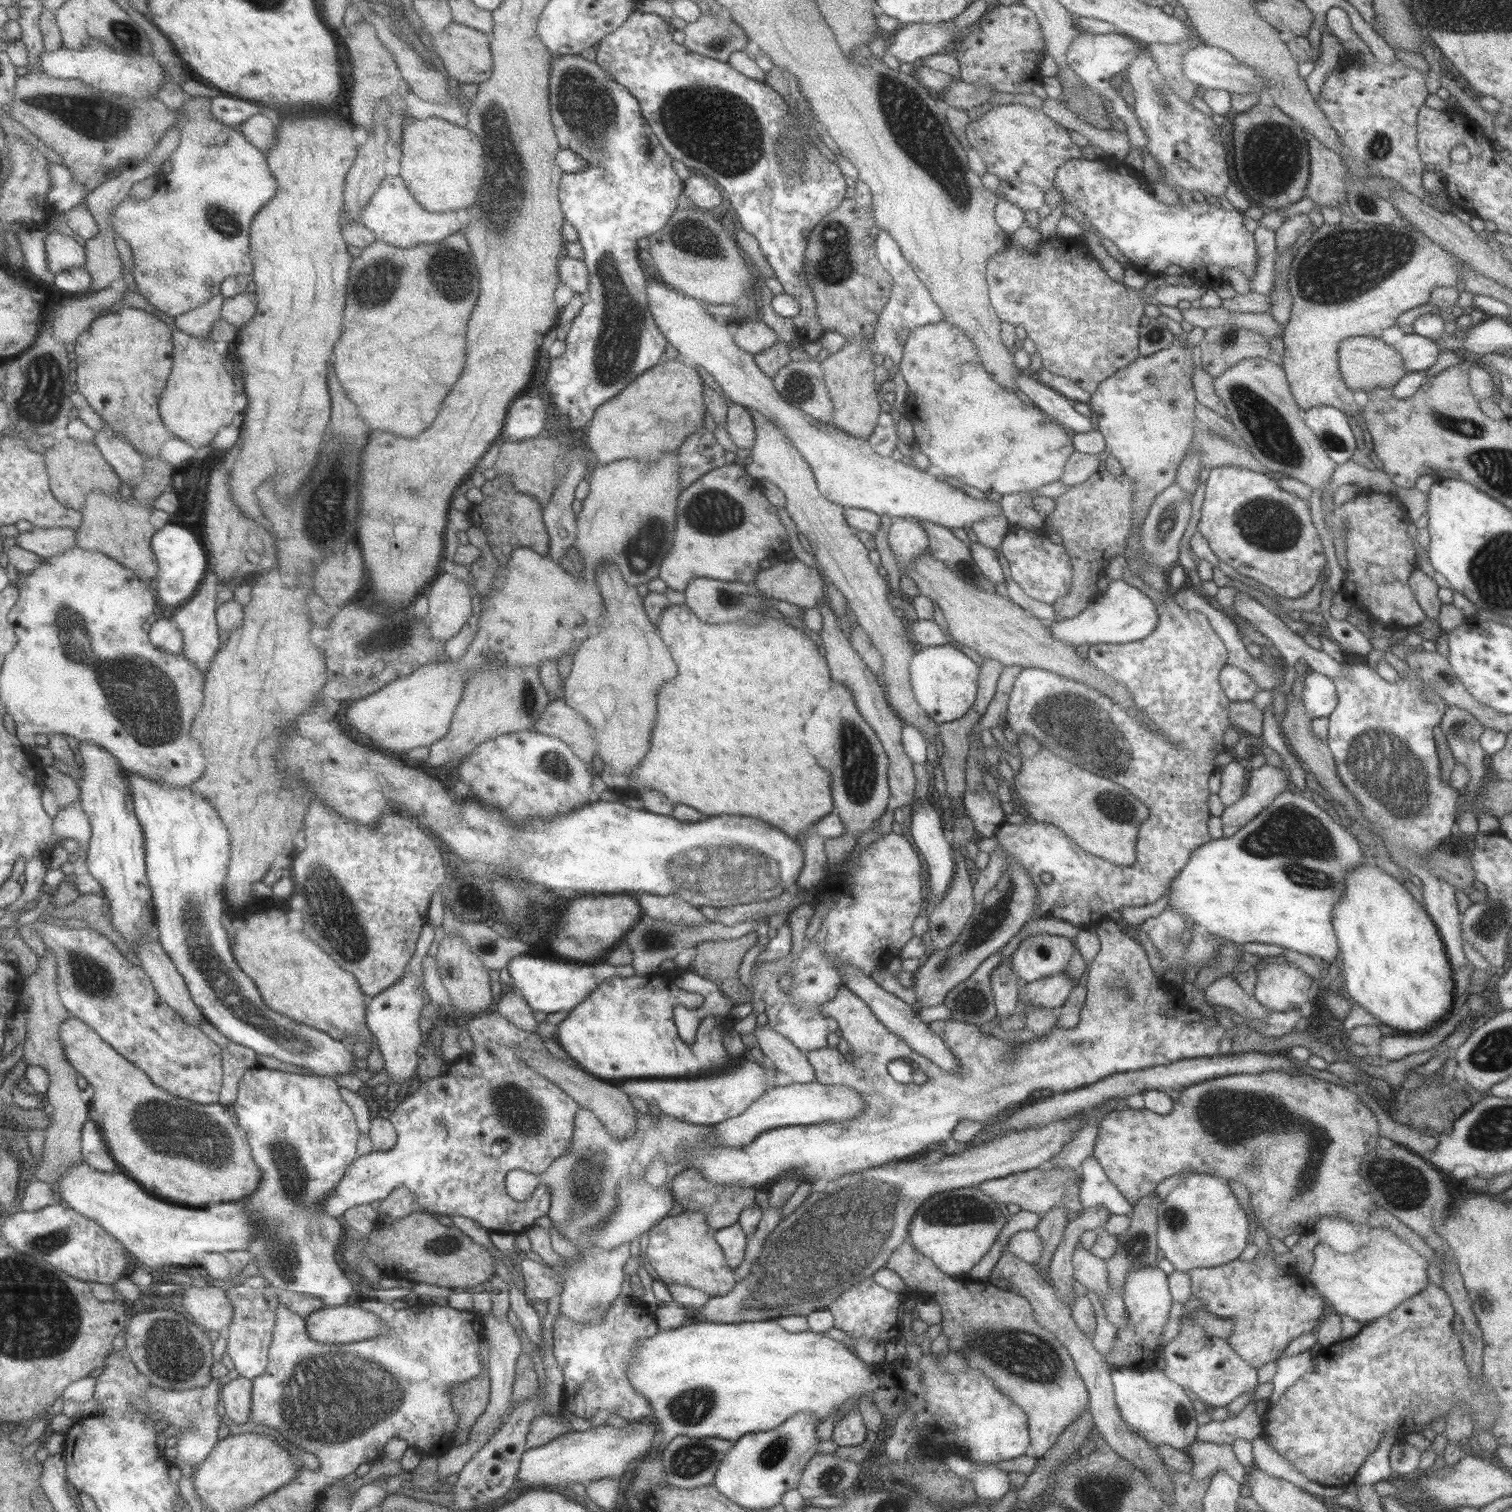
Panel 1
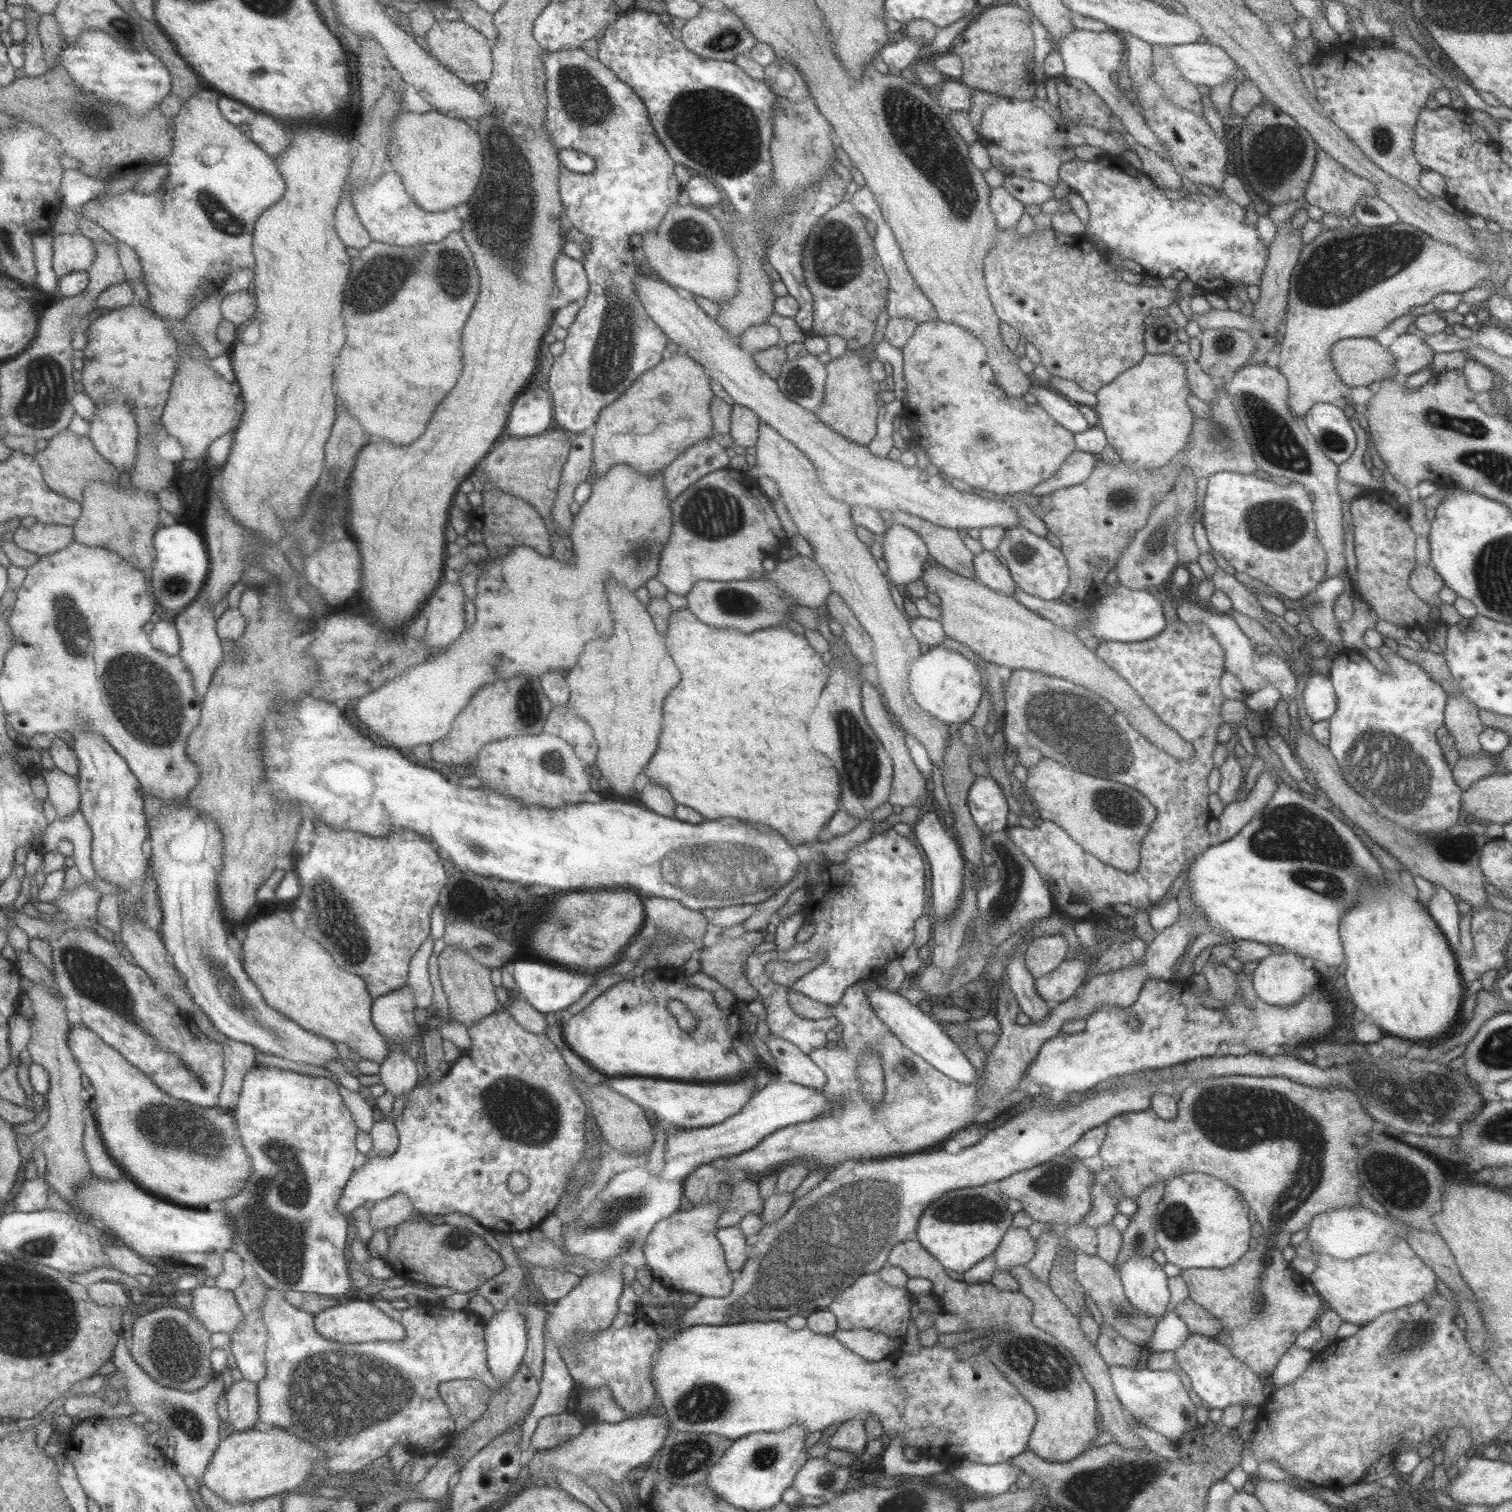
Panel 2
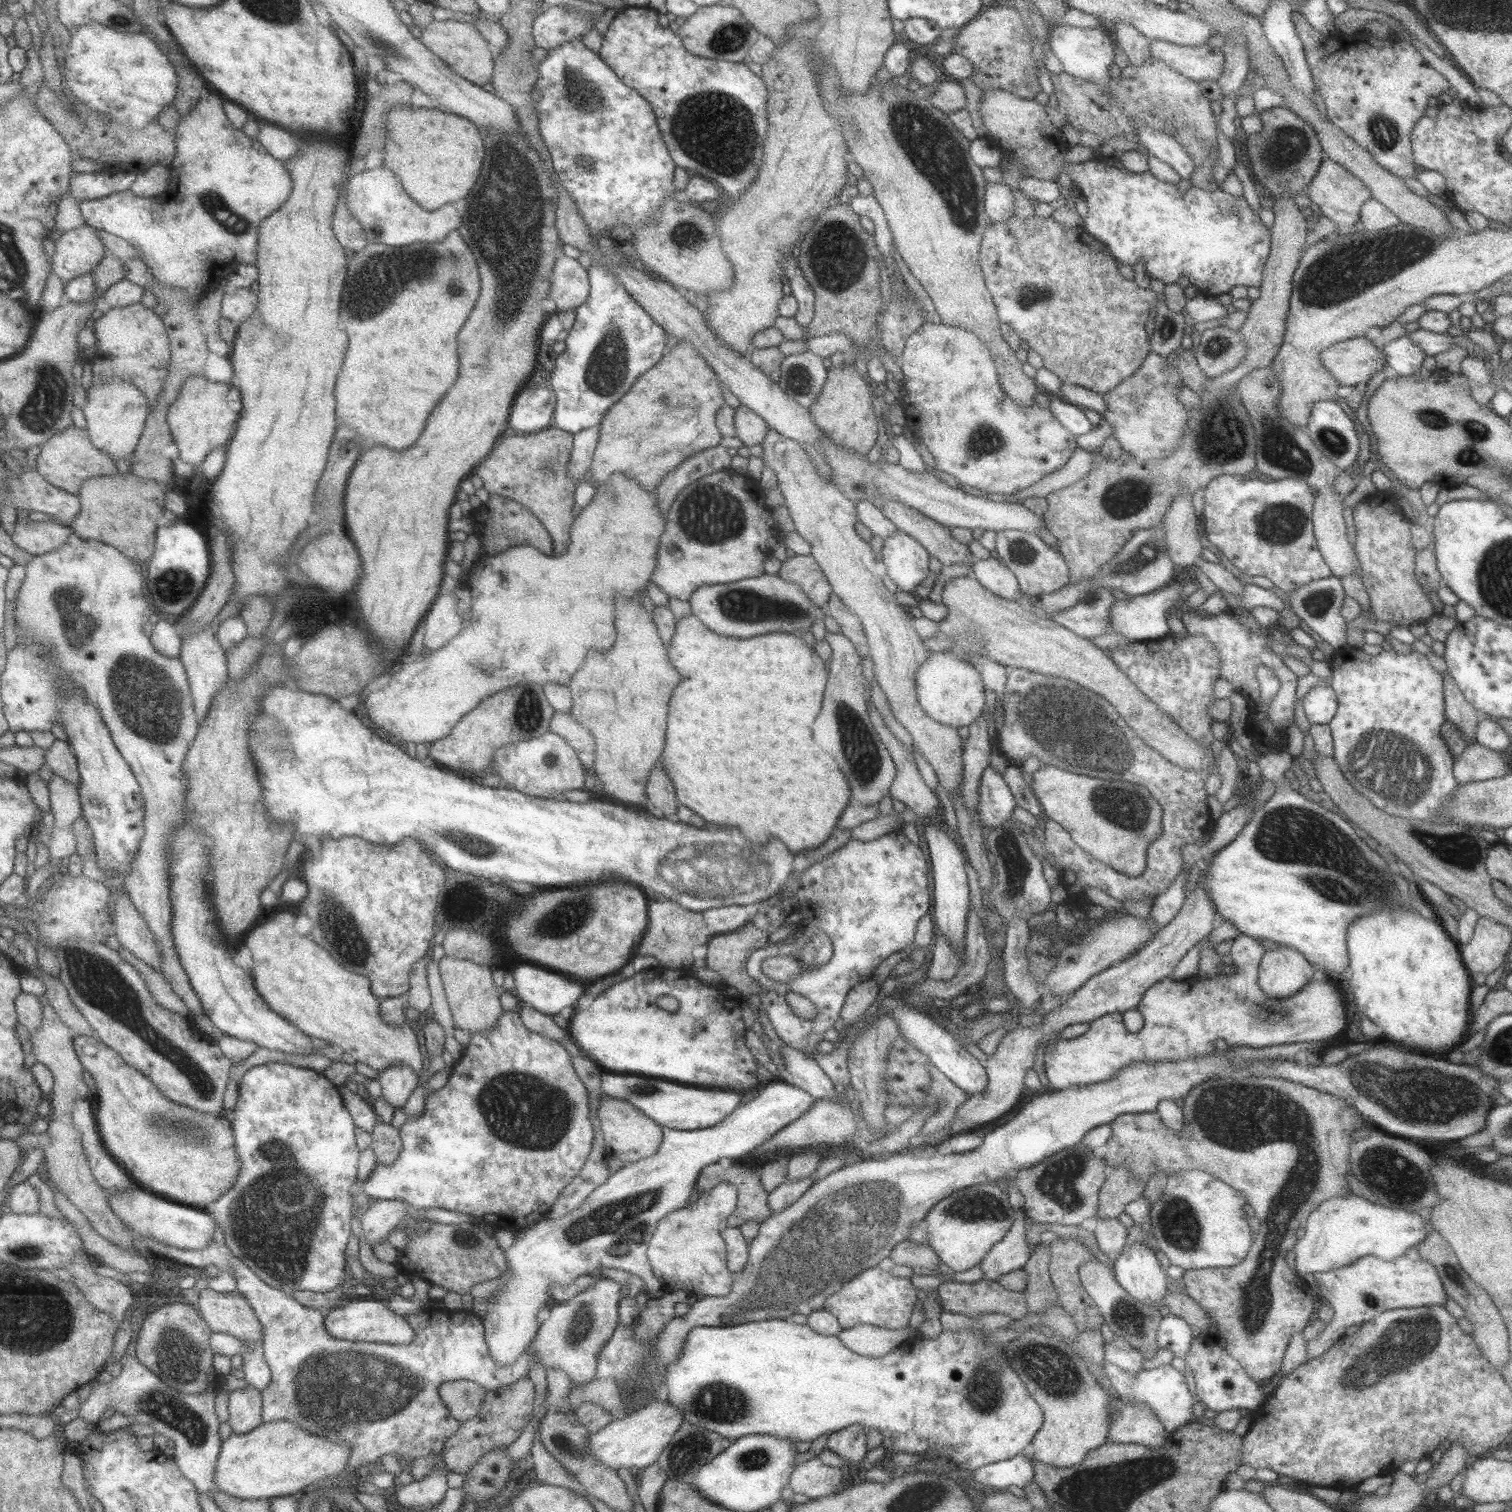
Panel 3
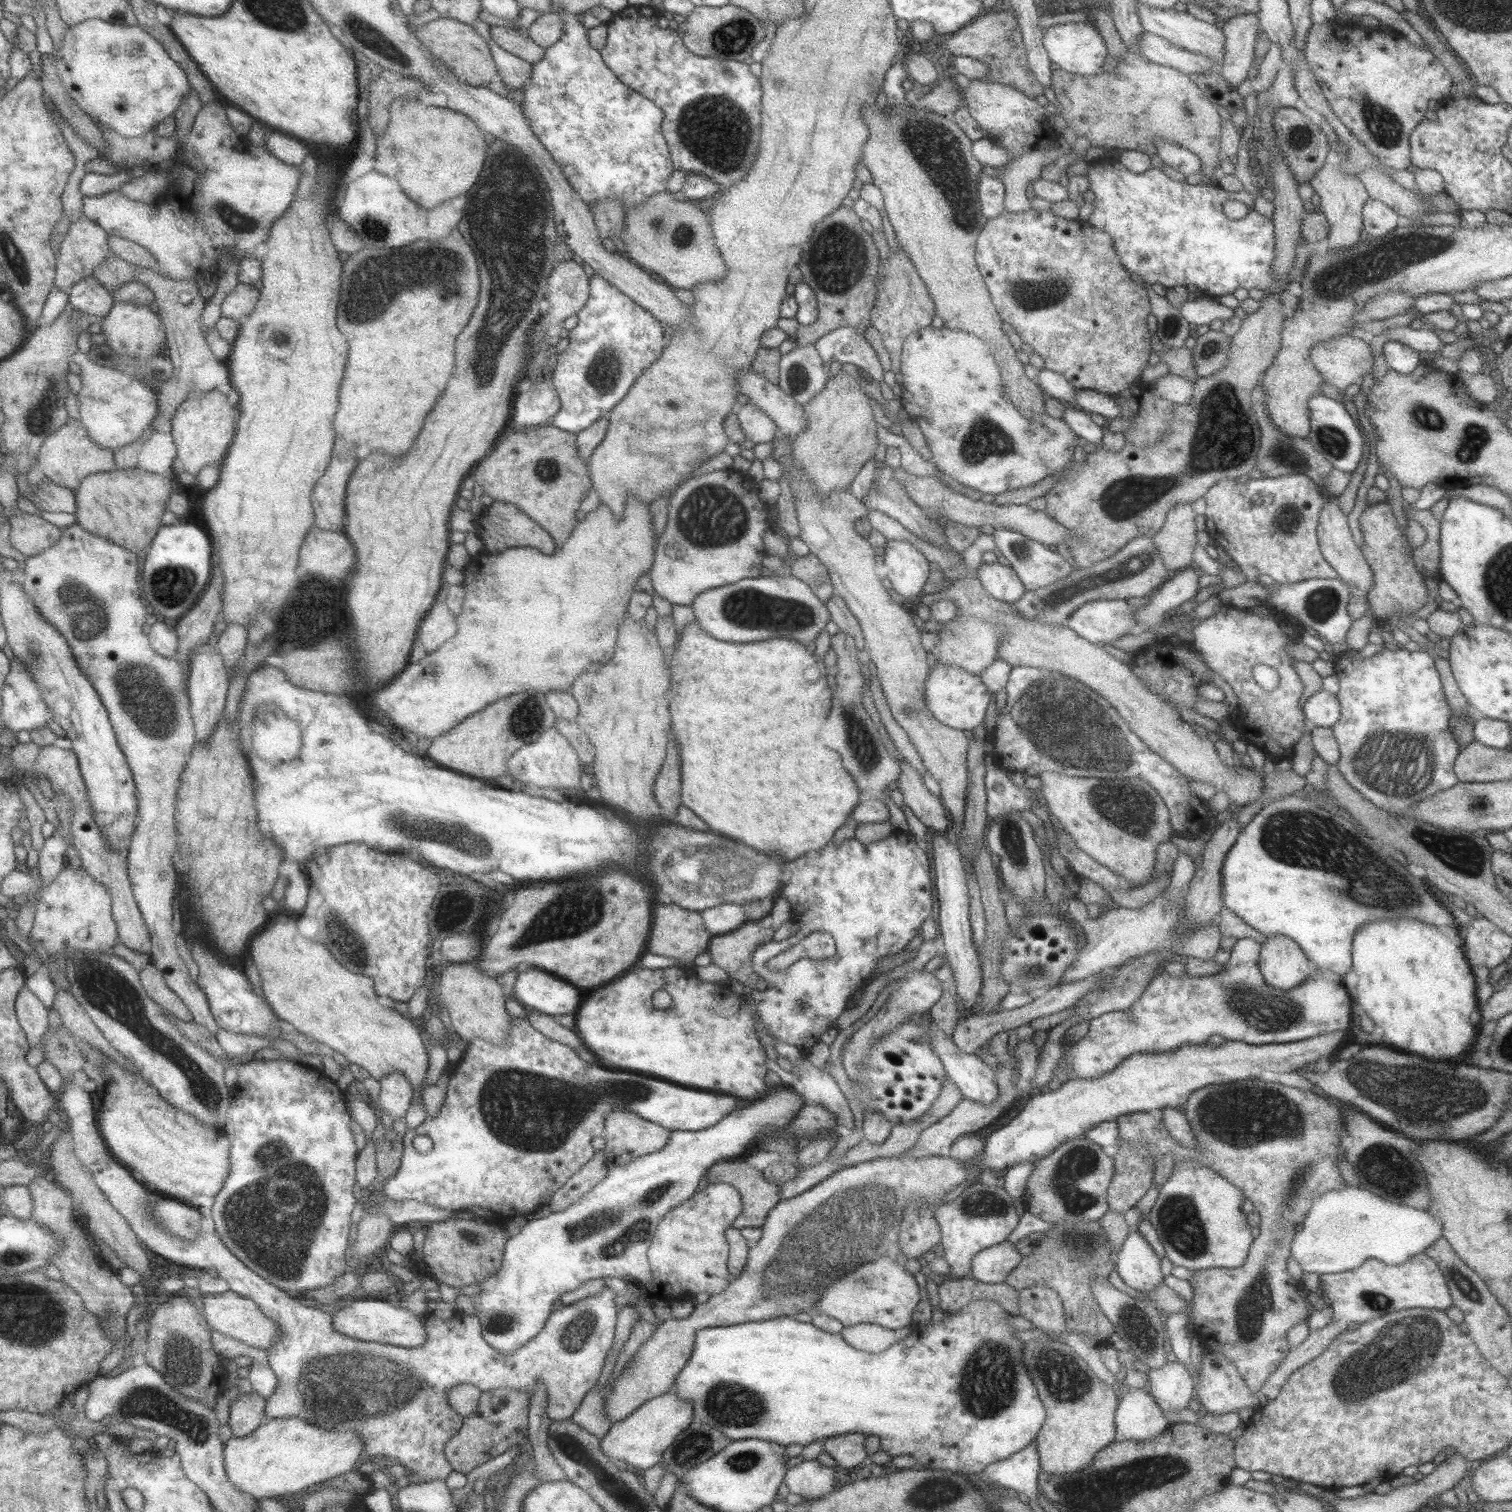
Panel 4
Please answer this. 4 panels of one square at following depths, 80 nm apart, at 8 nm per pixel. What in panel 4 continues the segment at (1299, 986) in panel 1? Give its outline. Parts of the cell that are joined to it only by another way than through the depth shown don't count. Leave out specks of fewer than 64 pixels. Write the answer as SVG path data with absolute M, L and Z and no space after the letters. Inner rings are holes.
M1269 936L1260 945L1258 968L1265 985L1287 991L1303 982L1313 966L1293 940Z

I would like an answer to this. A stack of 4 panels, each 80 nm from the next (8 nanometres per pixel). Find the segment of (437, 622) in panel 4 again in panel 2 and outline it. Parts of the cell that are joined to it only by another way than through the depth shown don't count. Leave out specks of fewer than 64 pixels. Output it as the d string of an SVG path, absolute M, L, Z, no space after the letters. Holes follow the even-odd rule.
M444 578L423 606L427 627L423 642L430 647L442 650L452 644L465 630L463 626L463 600L465 595L458 582L448 582Z

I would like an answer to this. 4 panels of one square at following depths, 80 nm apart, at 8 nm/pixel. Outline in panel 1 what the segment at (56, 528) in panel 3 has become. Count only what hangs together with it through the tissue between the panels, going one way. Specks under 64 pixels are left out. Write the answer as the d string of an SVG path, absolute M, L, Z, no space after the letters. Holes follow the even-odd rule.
M34 527L29 532L20 533L16 540L20 548L33 552L46 560L65 555L67 551L78 546L77 531L71 528Z

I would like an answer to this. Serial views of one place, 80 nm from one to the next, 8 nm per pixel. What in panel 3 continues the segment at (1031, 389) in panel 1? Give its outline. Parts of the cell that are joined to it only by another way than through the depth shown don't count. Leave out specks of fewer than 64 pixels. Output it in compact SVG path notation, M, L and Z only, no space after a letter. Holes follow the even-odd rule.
M1045 393L1049 401L1050 413L1071 434L1079 436L1087 434L1094 426L1085 418L1084 412L1078 406L1068 403L1060 396Z

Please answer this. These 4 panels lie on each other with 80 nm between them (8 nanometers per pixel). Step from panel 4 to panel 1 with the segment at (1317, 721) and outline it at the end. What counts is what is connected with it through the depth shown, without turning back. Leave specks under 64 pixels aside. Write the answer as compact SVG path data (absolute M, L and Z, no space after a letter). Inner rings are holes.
M1307 671L1303 682L1302 701L1307 712L1313 717L1328 717L1338 701L1332 679Z

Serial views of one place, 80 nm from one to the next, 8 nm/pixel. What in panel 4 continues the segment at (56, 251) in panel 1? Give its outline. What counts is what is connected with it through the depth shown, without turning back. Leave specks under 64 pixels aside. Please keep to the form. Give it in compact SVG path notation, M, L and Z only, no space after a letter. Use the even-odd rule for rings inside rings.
M83 218L81 221L71 224L65 240L62 241L58 250L55 287L69 291L80 280L93 275L94 271L106 262L111 253L109 238L110 233L93 220Z

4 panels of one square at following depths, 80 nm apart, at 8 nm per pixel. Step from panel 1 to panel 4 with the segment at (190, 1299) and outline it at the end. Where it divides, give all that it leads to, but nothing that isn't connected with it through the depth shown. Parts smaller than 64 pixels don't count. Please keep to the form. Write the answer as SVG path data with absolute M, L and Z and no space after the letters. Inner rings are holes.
M233 1289L227 1292L204 1294L199 1303L208 1323L214 1330L232 1336L245 1344L267 1350L280 1337L280 1326L263 1314L261 1307L250 1298L241 1296Z

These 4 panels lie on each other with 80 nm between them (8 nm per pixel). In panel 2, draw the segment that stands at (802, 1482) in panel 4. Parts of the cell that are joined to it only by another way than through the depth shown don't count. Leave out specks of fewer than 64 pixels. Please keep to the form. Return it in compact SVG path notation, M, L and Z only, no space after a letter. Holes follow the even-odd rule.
M811 1458L793 1477L792 1488L801 1498L820 1497L830 1501L844 1494L848 1472L848 1466L836 1466L827 1458Z

